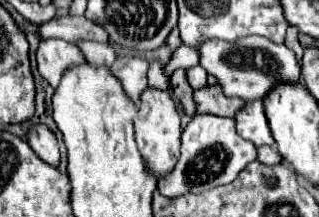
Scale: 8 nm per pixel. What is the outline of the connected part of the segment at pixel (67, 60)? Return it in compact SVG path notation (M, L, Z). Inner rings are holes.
M45 39L41 41L37 49L37 67L43 79L57 89L59 79L65 75L65 71L73 65L85 63L85 55L75 43L67 41L57 41L57 39Z

